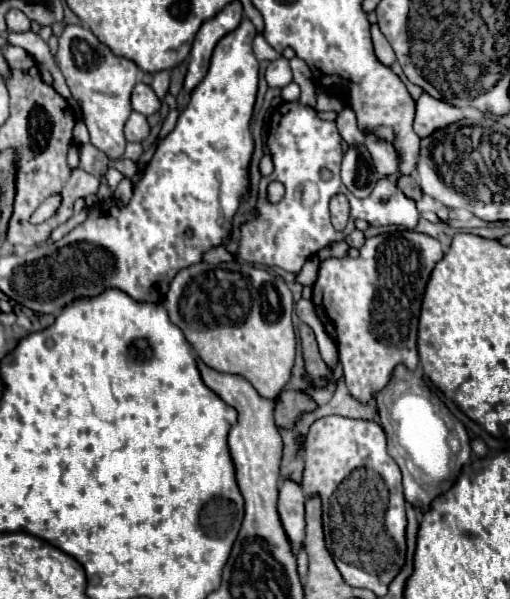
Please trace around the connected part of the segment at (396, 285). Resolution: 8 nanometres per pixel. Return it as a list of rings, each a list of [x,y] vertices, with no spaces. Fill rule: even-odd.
[[[404,229],[394,231],[394,235],[368,237],[356,259],[320,261],[312,303],[338,347],[344,381],[356,401],[368,403],[374,399],[390,383],[396,365],[402,363],[416,371],[420,303],[426,281],[442,255],[442,245],[434,237]]]

